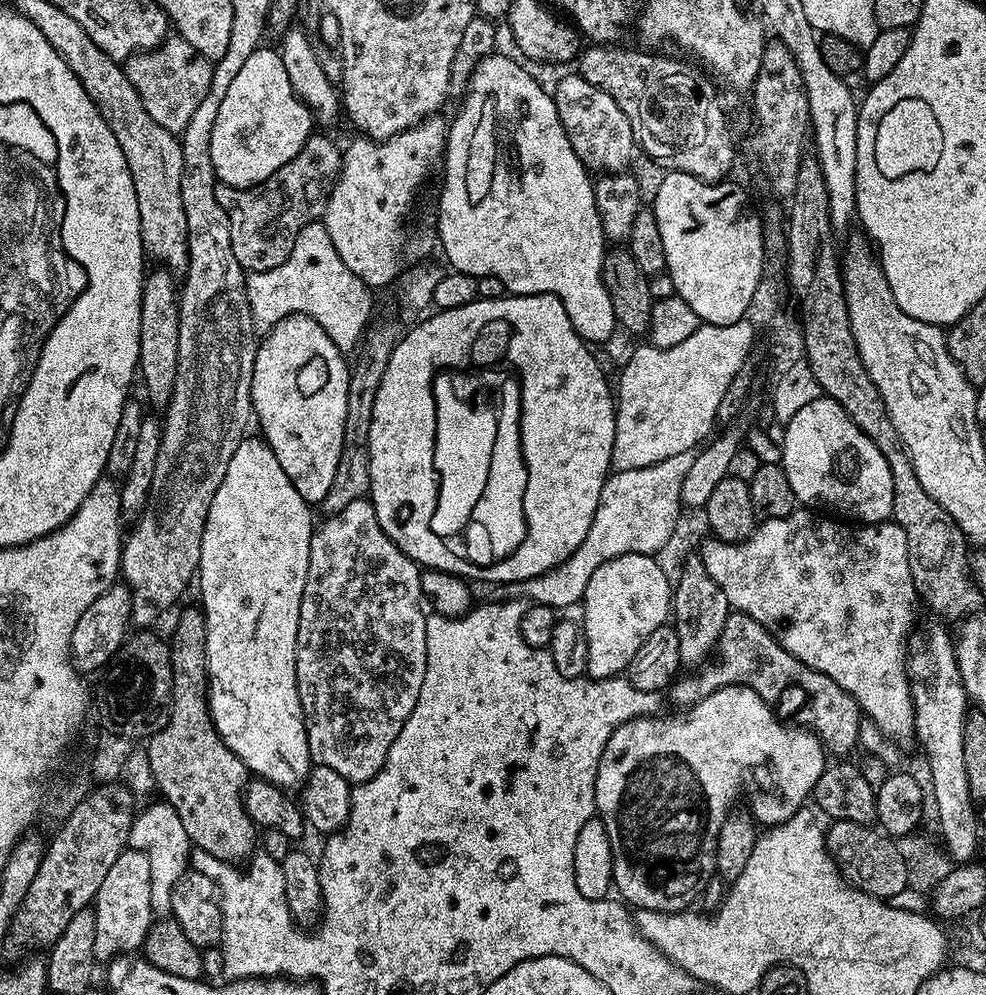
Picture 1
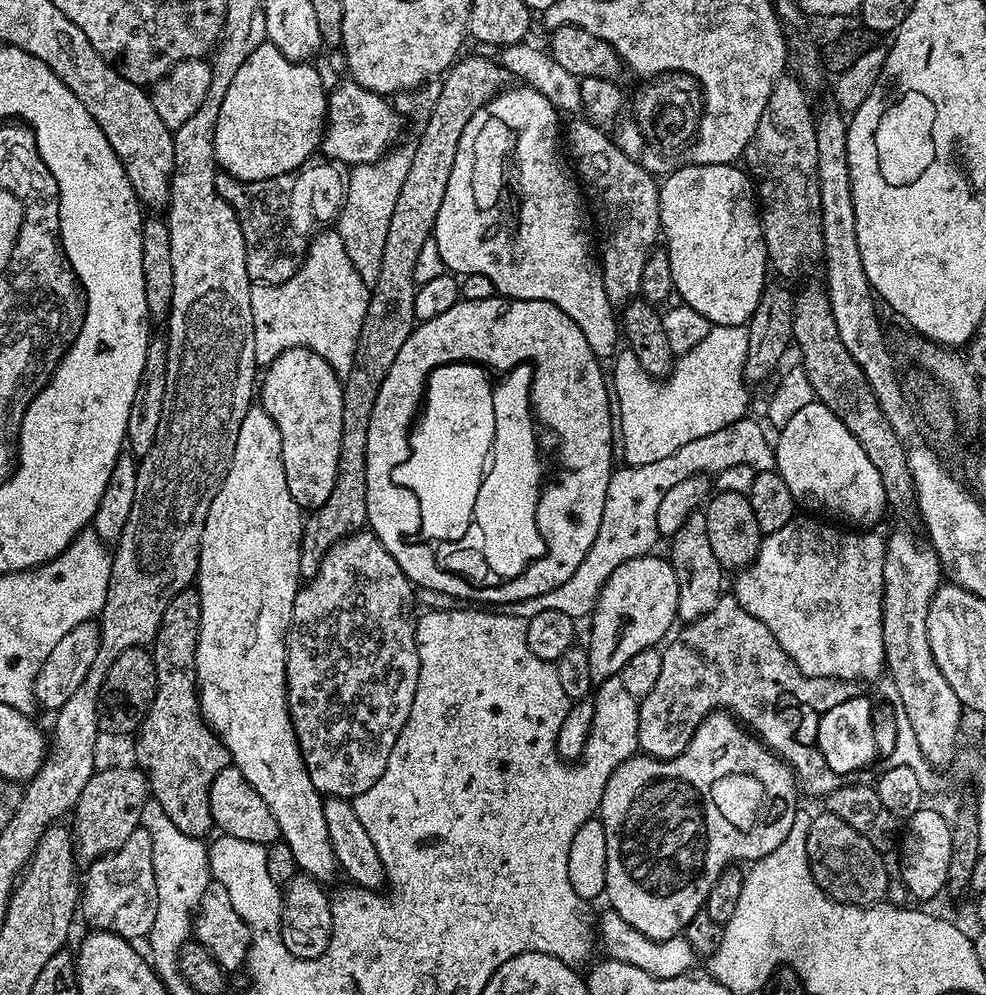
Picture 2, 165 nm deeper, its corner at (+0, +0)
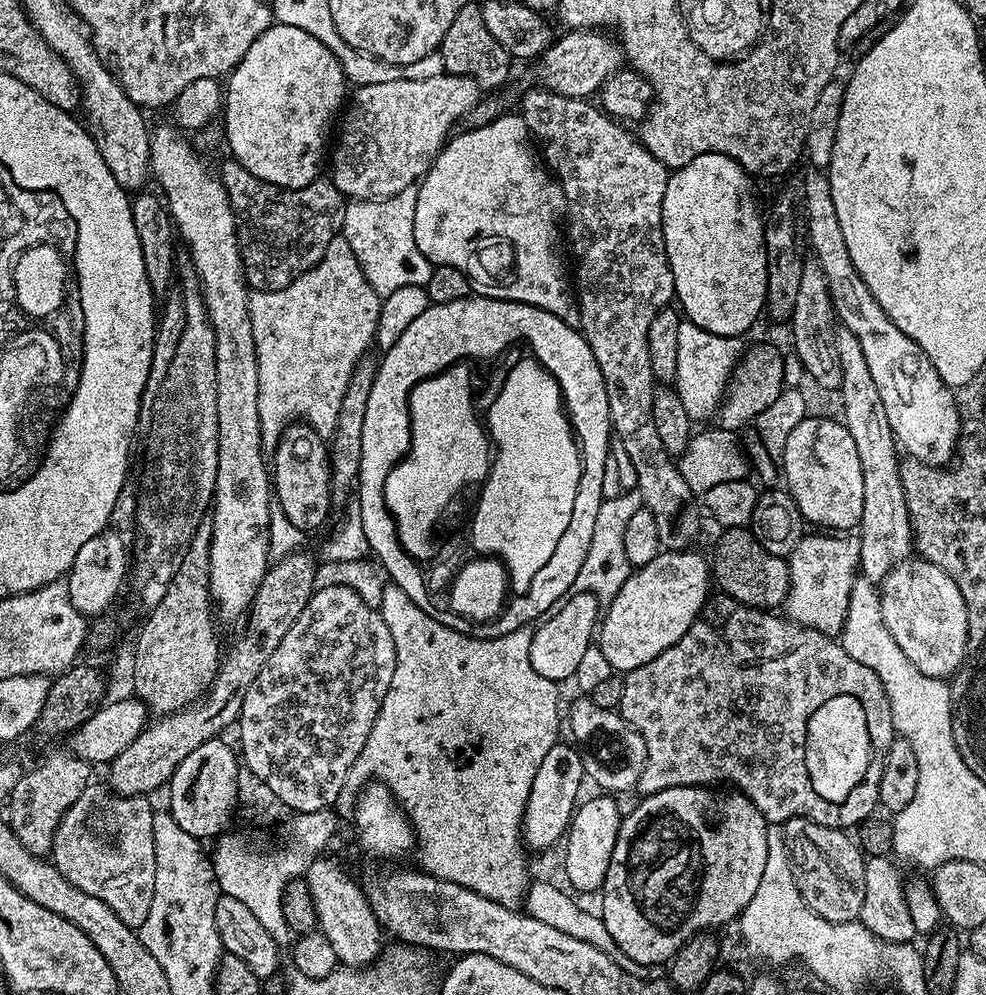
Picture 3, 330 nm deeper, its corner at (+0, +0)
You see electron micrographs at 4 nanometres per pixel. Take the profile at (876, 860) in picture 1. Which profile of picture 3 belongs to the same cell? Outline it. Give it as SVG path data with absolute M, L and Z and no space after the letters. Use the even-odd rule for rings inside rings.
M794 816L785 824L788 825L785 826L782 834L788 846L788 863L792 865L792 877L806 906L822 918L832 916L829 921L831 924L853 923L859 917L863 898L866 895L866 870L864 869L866 856L859 843L853 837L851 840L846 833L831 828L828 825L830 823L821 822L816 818Z

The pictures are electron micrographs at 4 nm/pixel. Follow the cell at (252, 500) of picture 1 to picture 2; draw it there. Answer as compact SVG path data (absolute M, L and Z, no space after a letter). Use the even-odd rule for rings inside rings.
M250 406L238 426L238 442L234 446L232 461L228 463L228 473L224 476L222 486L210 502L210 514L206 514L206 526L202 530L200 539L200 570L198 573L198 591L200 593L200 640L196 643L196 686L200 698L200 711L204 713L205 720L218 733L228 749L231 763L245 776L246 782L266 802L270 814L274 814L274 822L278 822L283 843L288 843L288 852L297 864L303 875L311 876L313 880L327 882L332 875L337 874L338 865L334 848L327 834L326 817L323 814L324 803L321 793L317 792L314 782L310 782L308 771L304 768L304 757L300 754L300 746L296 743L296 732L292 729L292 720L288 717L288 704L286 701L286 685L284 682L284 658L286 649L284 638L288 634L288 627L292 621L292 607L298 587L301 585L300 567L300 536L304 532L302 510L290 498L290 486L286 486L286 470L282 462L282 442L278 434L278 426L270 418L270 414L263 406Z

